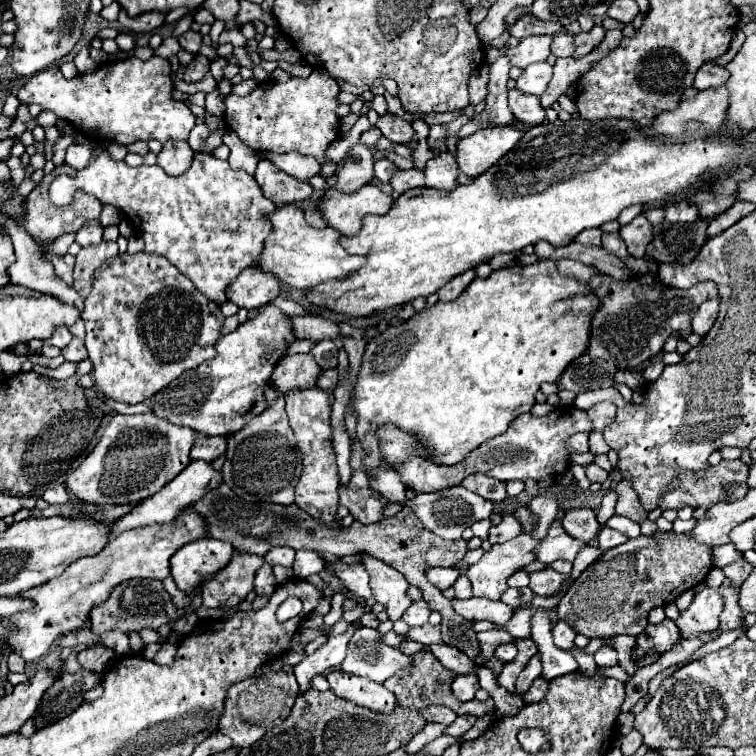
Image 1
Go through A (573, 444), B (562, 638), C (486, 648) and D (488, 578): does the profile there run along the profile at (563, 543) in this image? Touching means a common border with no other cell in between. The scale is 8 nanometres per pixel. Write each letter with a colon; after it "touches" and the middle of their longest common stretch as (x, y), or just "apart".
A: apart
B: apart
C: apart
D: touches (534, 550)

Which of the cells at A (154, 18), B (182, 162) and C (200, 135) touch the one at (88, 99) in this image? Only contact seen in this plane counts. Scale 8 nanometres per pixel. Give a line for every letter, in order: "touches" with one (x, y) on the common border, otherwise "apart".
A: apart
B: touches (175, 140)
C: touches (190, 131)

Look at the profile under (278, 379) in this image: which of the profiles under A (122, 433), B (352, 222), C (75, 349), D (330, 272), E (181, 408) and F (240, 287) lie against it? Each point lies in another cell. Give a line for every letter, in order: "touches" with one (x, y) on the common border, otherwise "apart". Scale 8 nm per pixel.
A: apart
B: apart
C: apart
D: apart
E: touches (271, 376)
F: apart

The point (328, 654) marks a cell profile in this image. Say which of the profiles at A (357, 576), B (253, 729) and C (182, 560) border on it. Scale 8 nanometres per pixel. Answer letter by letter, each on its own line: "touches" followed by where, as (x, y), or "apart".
A: apart
B: touches (297, 682)
C: apart

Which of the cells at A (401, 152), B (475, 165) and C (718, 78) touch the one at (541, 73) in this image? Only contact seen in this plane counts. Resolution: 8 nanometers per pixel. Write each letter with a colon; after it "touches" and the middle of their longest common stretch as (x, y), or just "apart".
A: apart
B: apart
C: apart

